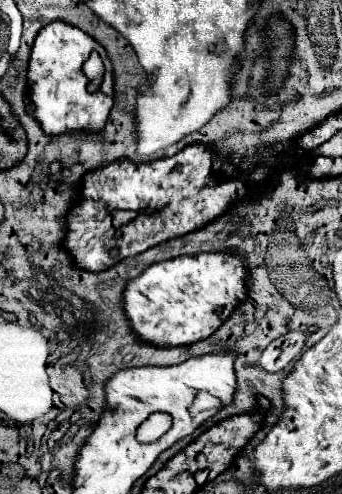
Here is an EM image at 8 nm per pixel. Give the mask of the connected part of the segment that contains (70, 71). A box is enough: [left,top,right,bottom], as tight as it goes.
[26,22,114,136]

